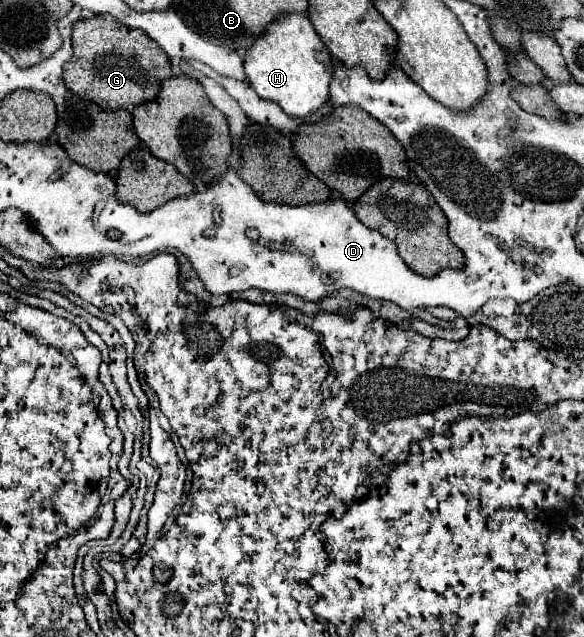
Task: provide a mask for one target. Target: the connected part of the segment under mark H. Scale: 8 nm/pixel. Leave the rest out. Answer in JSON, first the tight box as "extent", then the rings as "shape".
{"extent":[245,16,333,118],"shape":[[[281,16],[279,22],[271,24],[267,36],[261,36],[247,52],[245,74],[261,98],[279,104],[291,118],[305,118],[329,100],[333,58],[307,16]]]}

